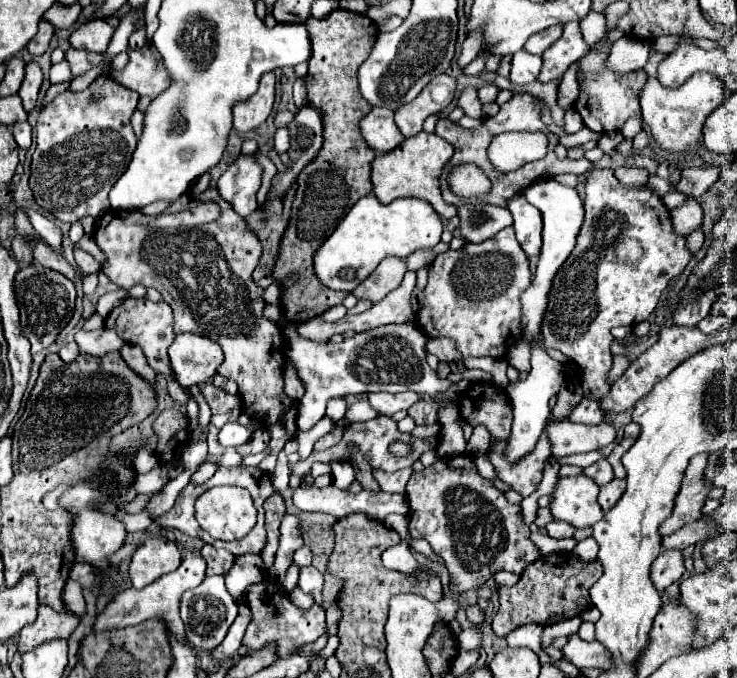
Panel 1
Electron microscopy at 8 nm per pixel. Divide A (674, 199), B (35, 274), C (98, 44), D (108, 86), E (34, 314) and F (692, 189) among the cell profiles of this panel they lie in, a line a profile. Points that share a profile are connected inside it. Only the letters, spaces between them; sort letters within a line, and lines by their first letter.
A
B E
C
D
F

